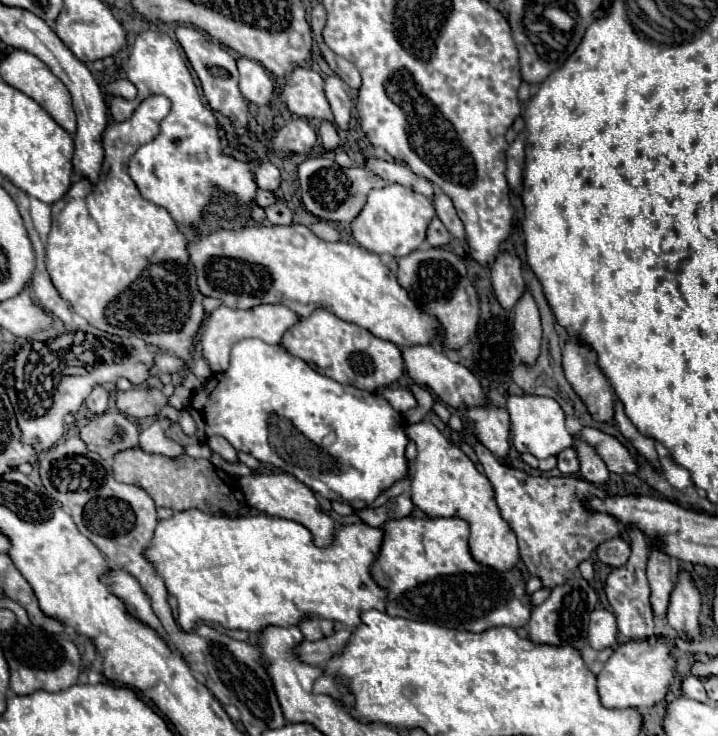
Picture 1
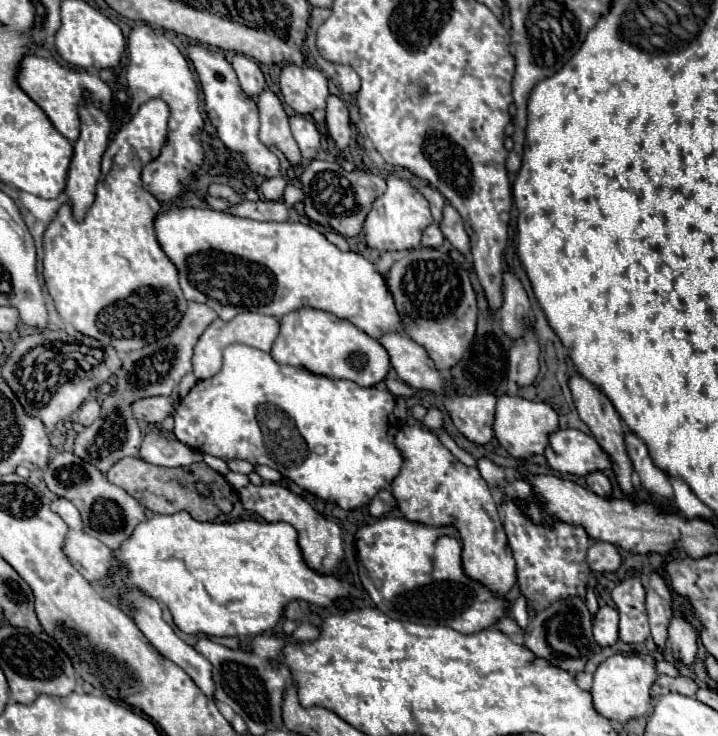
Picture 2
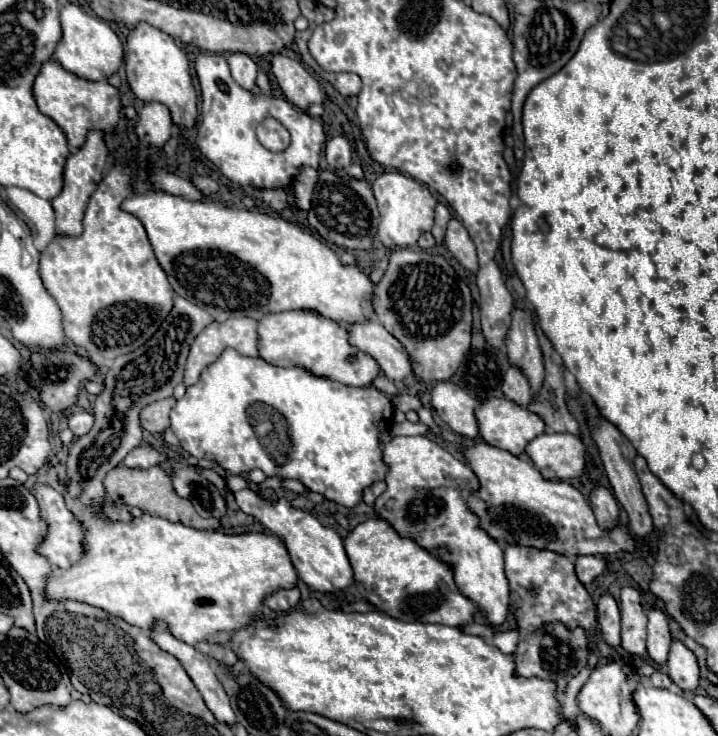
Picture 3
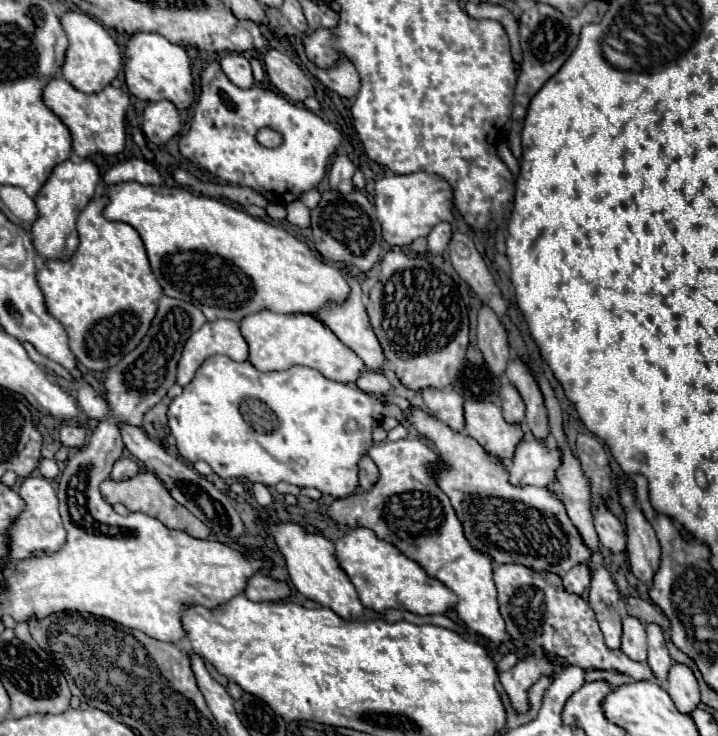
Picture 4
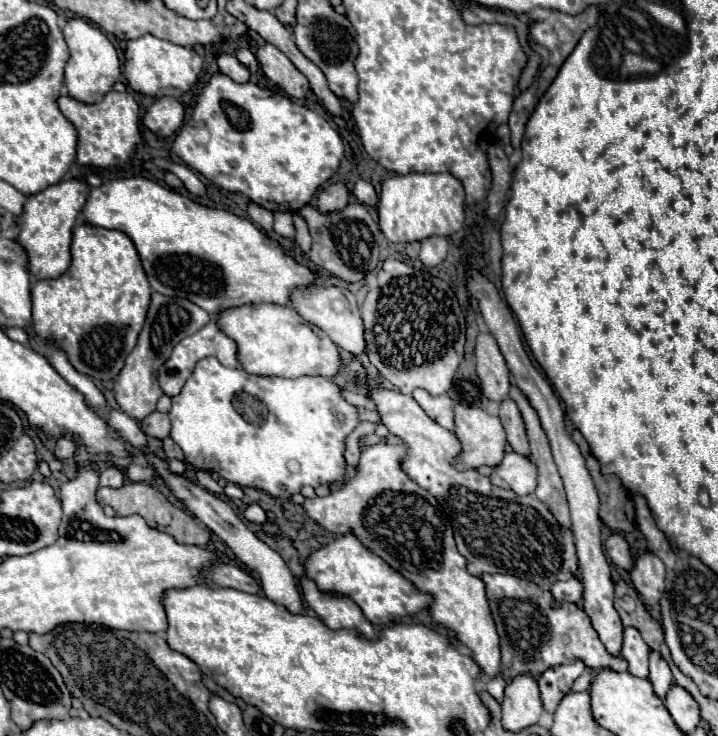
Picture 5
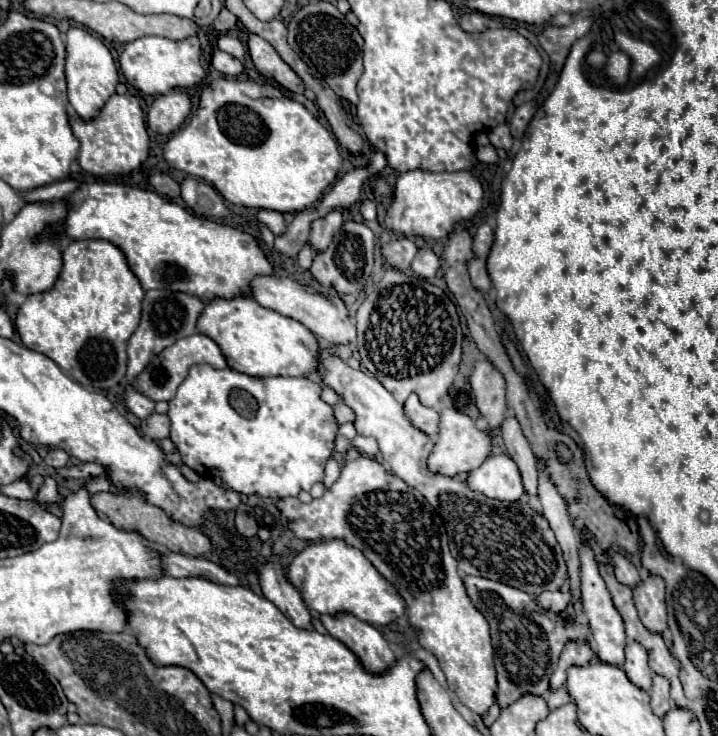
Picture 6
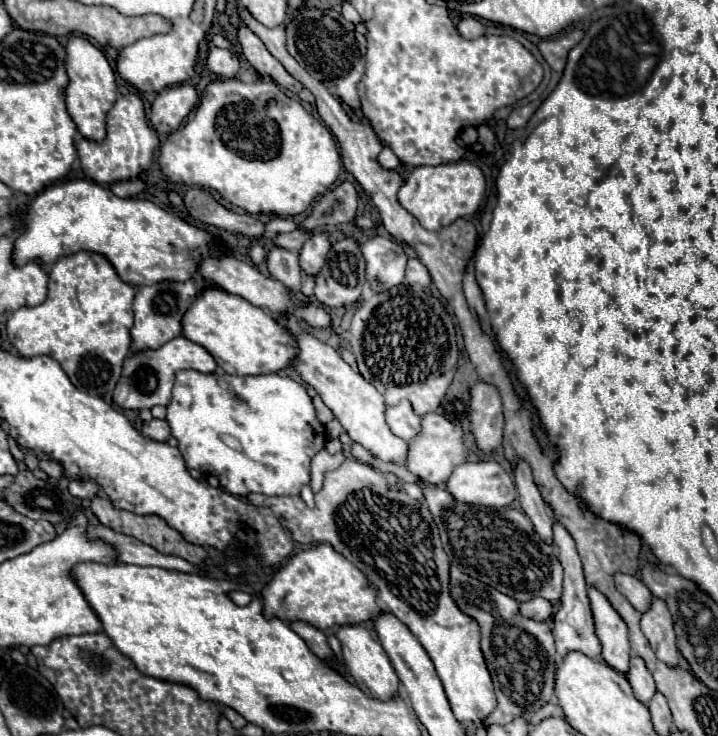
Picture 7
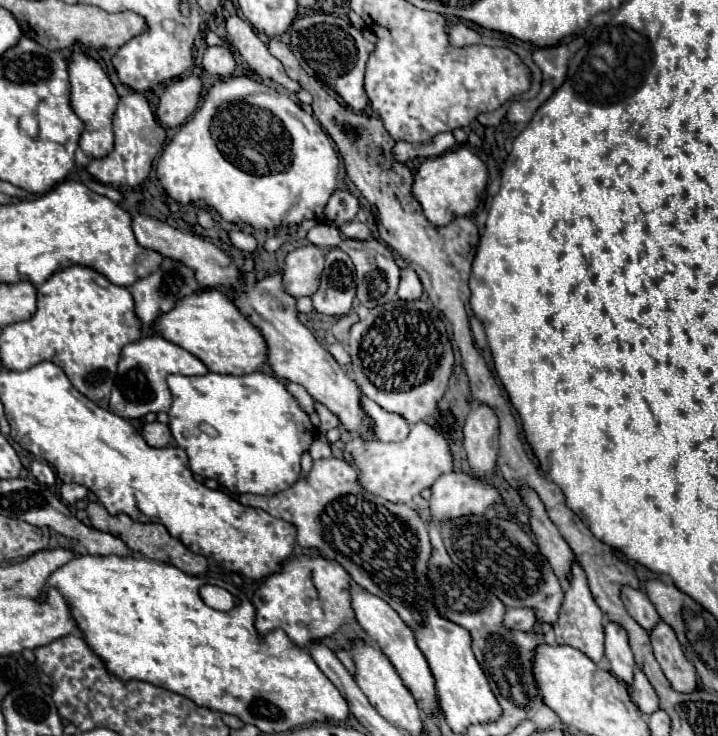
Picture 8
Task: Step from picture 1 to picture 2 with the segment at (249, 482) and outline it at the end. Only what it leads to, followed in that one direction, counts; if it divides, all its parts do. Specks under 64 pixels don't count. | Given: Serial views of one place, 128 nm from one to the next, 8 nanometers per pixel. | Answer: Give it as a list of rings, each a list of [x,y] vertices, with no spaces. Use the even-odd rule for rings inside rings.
[[[264,482],[260,486],[254,486],[254,484],[244,486],[240,490],[240,500],[246,510],[256,512],[266,522],[280,522],[282,520],[282,522],[292,524],[298,530],[298,544],[302,548],[302,554],[304,554],[304,560],[308,562],[308,566],[312,566],[320,574],[336,572],[336,568],[340,566],[340,562],[344,558],[340,528],[338,528],[338,524],[322,518],[310,502],[306,502],[302,496],[294,494],[290,488],[284,488],[274,482]]]

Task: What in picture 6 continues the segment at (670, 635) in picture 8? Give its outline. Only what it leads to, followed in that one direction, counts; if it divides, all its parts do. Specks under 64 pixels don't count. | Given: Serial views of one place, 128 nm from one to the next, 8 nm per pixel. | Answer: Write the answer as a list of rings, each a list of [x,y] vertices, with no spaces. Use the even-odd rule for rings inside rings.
[[[648,574],[640,584],[634,586],[634,602],[642,624],[652,632],[666,630],[666,602],[664,602],[664,578]]]

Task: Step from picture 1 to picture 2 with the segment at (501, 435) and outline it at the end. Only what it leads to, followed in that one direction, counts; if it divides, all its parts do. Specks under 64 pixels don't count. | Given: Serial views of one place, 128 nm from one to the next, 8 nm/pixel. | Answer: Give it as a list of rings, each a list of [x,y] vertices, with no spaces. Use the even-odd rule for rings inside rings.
[[[446,394],[446,410],[450,412],[456,428],[476,444],[490,444],[494,440],[494,414],[496,414],[496,396],[494,394]]]

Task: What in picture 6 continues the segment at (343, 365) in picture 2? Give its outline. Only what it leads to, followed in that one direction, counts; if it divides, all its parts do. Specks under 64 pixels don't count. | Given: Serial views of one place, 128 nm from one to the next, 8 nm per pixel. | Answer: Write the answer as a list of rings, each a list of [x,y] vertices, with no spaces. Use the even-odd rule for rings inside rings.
[[[248,296],[208,304],[200,316],[198,332],[220,344],[232,370],[248,376],[308,376],[322,368],[318,340],[304,324],[256,304],[256,300]]]

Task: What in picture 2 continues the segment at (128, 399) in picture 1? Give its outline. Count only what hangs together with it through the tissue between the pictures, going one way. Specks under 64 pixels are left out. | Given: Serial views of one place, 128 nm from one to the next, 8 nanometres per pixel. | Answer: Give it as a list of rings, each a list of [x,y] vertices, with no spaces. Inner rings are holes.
[[[148,396],[130,404],[136,420],[146,420],[150,424],[162,422],[174,412],[174,400],[170,396]]]

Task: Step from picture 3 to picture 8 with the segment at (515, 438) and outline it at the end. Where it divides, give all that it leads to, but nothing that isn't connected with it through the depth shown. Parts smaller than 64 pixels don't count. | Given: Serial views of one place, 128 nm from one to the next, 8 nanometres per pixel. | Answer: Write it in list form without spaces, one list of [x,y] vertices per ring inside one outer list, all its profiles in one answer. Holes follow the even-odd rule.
[[[418,422],[412,426],[410,434],[402,442],[384,444],[384,442],[362,442],[360,438],[352,438],[346,442],[346,450],[352,452],[356,468],[360,470],[360,484],[368,488],[372,494],[378,494],[392,502],[410,504],[416,494],[424,488],[432,486],[438,476],[452,472],[454,458],[450,452],[450,444],[446,436],[430,426],[428,422]]]

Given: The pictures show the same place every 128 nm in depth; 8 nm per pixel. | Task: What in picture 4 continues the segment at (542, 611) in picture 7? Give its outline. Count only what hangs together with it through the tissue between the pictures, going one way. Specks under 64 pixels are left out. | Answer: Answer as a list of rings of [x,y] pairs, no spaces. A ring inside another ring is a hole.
[[[576,564],[572,570],[568,570],[562,576],[562,582],[564,582],[564,588],[568,592],[582,594],[590,586],[590,578],[592,578],[592,574],[590,574],[588,564]]]

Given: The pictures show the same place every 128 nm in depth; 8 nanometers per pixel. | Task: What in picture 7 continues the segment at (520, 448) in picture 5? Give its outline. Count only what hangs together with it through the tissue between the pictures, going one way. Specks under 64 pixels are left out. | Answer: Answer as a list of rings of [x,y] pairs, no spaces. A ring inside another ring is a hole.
[[[522,458],[514,466],[514,482],[516,482],[516,490],[520,494],[522,510],[532,520],[532,524],[534,524],[536,532],[540,534],[540,538],[548,540],[552,544],[552,516],[548,512],[546,502],[540,496],[540,490],[534,484],[530,464]]]

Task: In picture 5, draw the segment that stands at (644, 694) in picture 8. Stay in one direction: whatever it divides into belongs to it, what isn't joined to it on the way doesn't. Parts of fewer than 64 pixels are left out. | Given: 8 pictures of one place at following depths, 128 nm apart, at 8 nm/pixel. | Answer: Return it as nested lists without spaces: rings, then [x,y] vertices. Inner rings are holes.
[[[624,628],[624,644],[622,644],[622,656],[628,660],[630,666],[630,674],[640,676],[640,678],[648,678],[648,644],[646,640],[640,636],[640,632],[636,628]]]

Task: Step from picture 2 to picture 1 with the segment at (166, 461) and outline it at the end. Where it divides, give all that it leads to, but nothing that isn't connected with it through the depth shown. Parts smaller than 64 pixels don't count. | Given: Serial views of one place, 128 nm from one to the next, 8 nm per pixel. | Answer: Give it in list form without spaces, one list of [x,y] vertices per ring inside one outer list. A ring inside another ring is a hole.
[[[158,416],[152,426],[148,426],[146,430],[140,432],[140,448],[144,448],[146,452],[156,452],[156,454],[170,456],[170,458],[184,454],[182,446],[178,446],[174,440],[164,436],[164,428],[168,428],[170,424],[172,424],[170,418]]]

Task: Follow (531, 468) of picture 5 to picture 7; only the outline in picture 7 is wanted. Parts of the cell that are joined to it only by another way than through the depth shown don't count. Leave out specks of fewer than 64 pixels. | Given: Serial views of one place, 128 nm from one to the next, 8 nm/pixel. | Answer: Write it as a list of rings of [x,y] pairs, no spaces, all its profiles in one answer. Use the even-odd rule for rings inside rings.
[[[480,460],[460,464],[446,484],[448,492],[460,502],[502,508],[516,498],[516,486],[502,464],[496,460]]]

